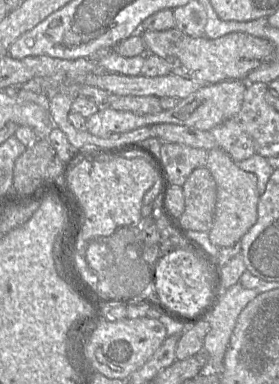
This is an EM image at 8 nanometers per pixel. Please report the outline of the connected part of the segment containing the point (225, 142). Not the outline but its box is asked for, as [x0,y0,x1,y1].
[210,118,256,163]

